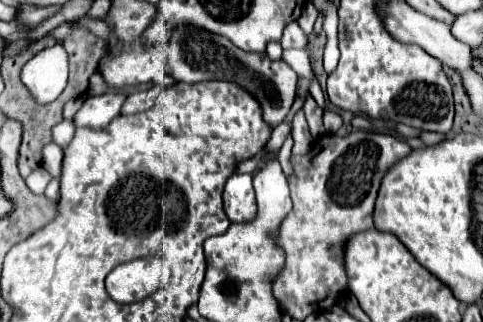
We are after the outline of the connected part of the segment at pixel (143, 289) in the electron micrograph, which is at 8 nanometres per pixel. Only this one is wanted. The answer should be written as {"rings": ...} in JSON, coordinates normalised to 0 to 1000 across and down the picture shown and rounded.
{"rings":[[[333,798],[288,801],[238,829],[222,854],[217,891],[242,941],[280,941],[340,891],[350,842]]]}

